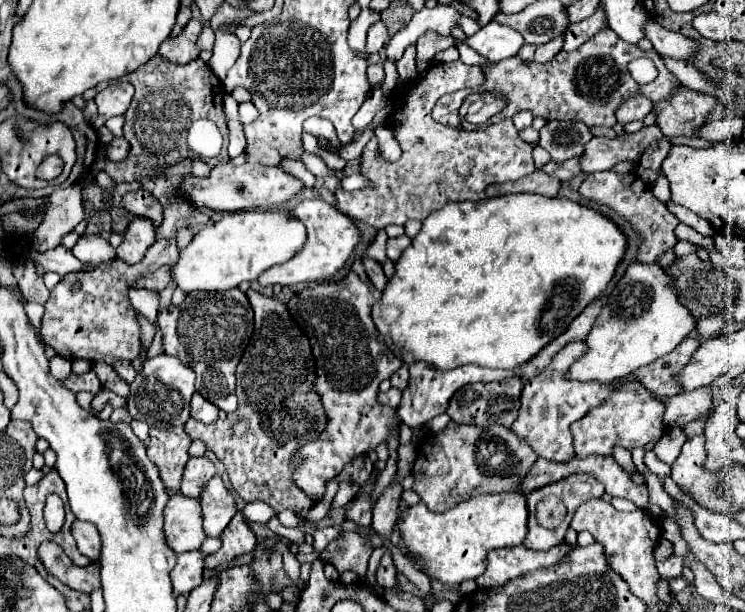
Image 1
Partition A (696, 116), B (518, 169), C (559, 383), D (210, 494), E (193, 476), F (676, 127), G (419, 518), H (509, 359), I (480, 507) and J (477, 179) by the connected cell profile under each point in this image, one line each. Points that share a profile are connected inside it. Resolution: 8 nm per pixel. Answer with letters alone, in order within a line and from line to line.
A F
B J
C
D
E
G I
H

